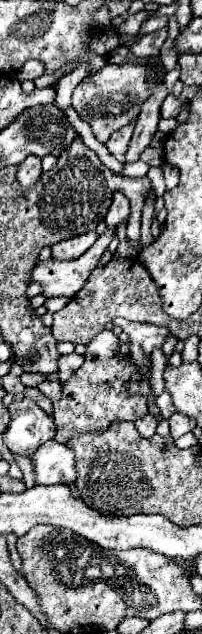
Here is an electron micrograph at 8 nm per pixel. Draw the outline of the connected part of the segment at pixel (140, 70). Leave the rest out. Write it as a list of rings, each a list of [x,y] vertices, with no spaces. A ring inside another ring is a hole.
[[[122,63],[122,65],[104,65],[98,73],[86,77],[72,95],[72,107],[78,115],[90,123],[98,141],[106,143],[114,131],[134,121],[140,113],[140,105],[150,93],[150,87],[156,83],[154,71],[138,65],[138,63]]]

